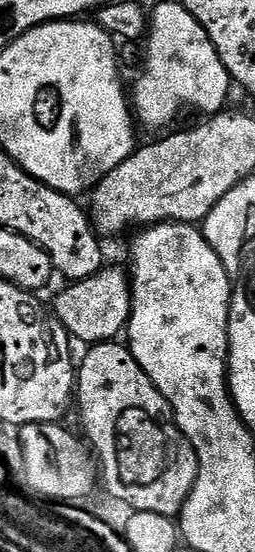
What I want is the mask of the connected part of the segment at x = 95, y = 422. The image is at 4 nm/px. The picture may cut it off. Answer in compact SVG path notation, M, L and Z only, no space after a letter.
M114 340L90 345L86 350L89 351L86 352L85 359L82 362L80 359L79 362L81 422L85 425L84 437L95 451L95 458L99 463L99 478L100 481L101 478L105 481L106 492L111 497L118 498L123 505L130 506L128 509L133 512L155 512L168 518L180 515L197 479L197 457L192 444L185 439L174 422L173 409L155 388L147 372L143 372L128 345Z

